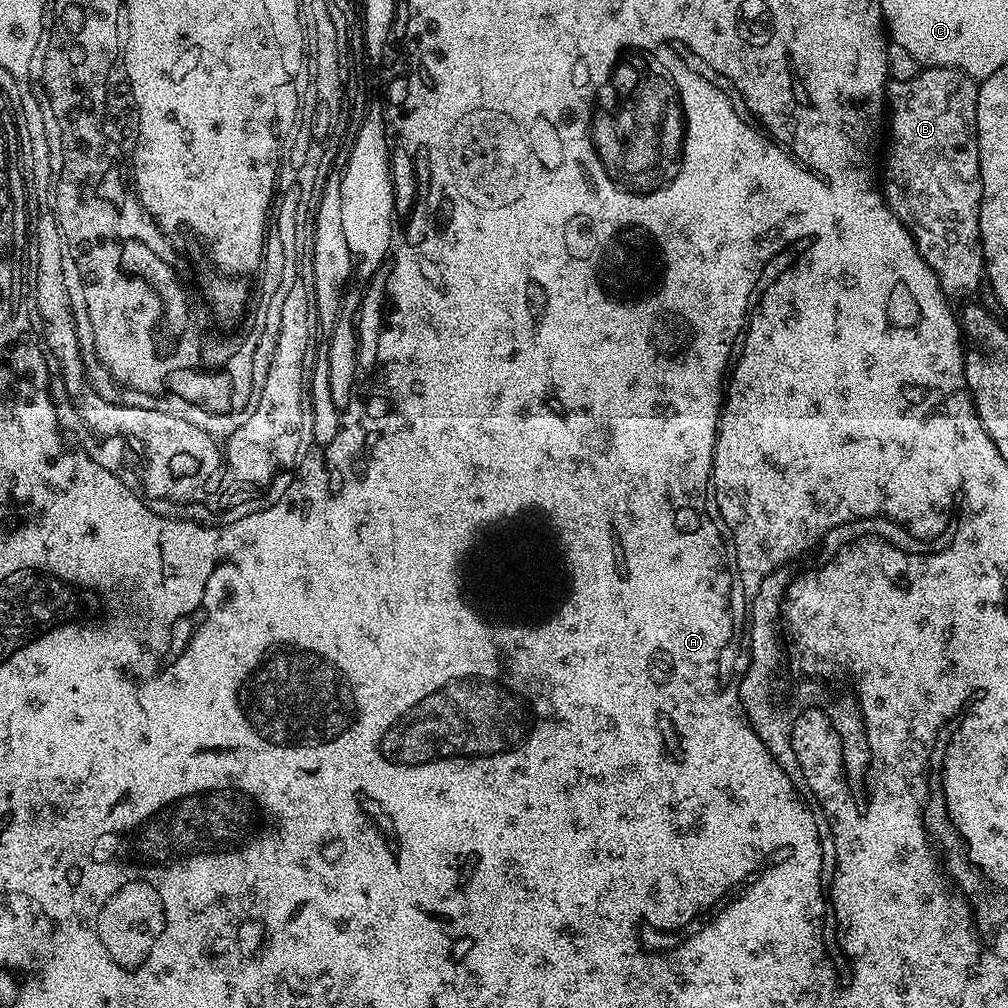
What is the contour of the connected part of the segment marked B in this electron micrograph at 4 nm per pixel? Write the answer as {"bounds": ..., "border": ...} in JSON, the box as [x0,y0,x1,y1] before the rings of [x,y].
{"bounds":[882,67,986,298],"border":[[[921,67],[916,76],[910,78],[909,81],[896,81],[892,80],[886,89],[886,108],[890,113],[890,120],[892,116],[892,153],[888,156],[888,161],[884,164],[884,184],[882,180],[882,191],[885,201],[889,208],[892,209],[892,213],[901,220],[908,227],[908,233],[914,238],[916,248],[922,254],[922,258],[930,266],[930,270],[934,270],[934,274],[938,278],[938,282],[942,286],[942,290],[948,293],[949,297],[956,298],[956,296],[964,296],[967,292],[975,290],[979,284],[983,285],[986,280],[986,269],[984,267],[984,247],[980,241],[980,203],[984,197],[984,191],[982,190],[982,182],[980,181],[980,159],[978,158],[978,138],[976,137],[976,107],[978,106],[978,84],[972,77],[968,76],[964,72],[958,71],[957,68],[926,68]]]}

